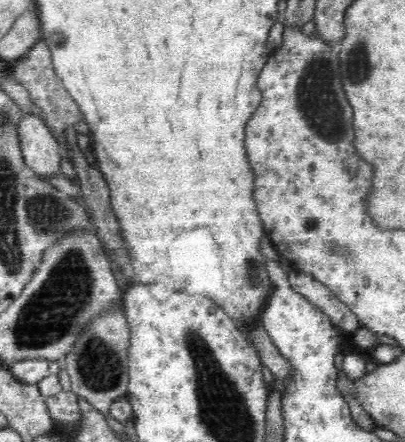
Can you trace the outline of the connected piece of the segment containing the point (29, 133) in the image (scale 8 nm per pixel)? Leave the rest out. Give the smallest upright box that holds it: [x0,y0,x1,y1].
[16,113,61,181]

